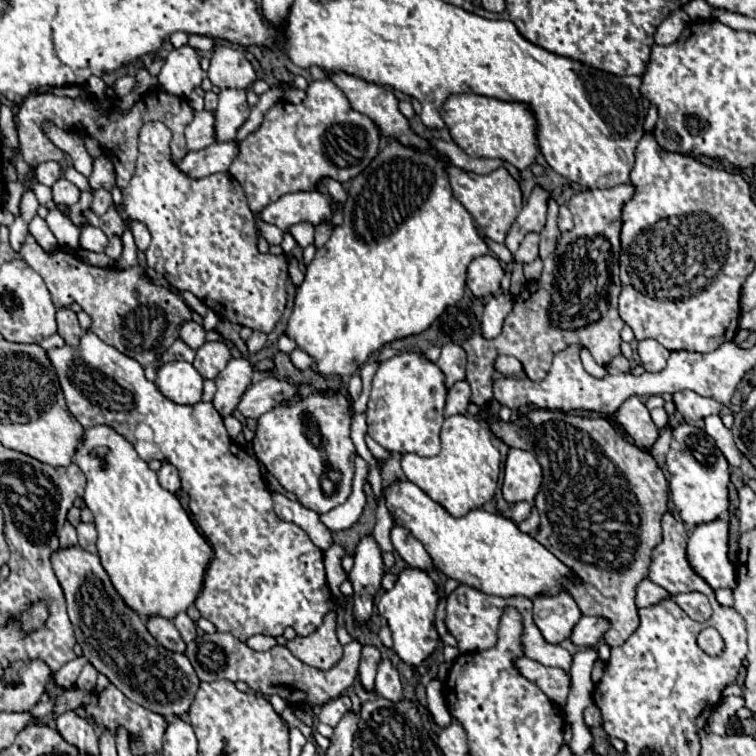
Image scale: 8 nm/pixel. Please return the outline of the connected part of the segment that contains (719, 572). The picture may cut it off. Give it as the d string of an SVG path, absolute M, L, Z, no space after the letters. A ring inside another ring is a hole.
M723 519L697 525L687 543L687 559L713 589L735 589L737 575L729 561L729 525Z

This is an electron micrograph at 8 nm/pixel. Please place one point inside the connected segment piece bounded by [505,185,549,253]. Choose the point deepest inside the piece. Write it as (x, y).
(532, 218)

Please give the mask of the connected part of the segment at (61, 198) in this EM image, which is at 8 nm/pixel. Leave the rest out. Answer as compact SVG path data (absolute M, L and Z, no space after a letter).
M59 179L55 185L53 185L53 201L55 203L63 203L63 205L73 205L79 201L79 195L81 191L67 179Z

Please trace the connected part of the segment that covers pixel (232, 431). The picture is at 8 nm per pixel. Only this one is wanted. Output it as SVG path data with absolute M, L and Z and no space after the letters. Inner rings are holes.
M232 415L224 417L223 419L229 437L231 437L231 440L235 441L238 434L242 431L243 428L241 422Z

